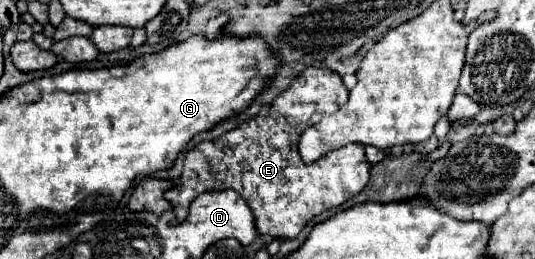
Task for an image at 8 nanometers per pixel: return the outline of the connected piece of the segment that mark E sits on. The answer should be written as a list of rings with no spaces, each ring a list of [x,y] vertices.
[[[306,68],[304,74],[300,74],[288,90],[284,90],[268,108],[268,114],[260,114],[248,122],[242,122],[238,128],[222,134],[222,138],[212,140],[212,142],[202,142],[194,150],[186,154],[184,160],[184,170],[180,176],[180,186],[178,186],[178,206],[176,212],[178,216],[184,216],[188,212],[190,202],[194,200],[194,186],[208,186],[208,190],[236,190],[246,204],[250,206],[256,222],[258,234],[268,234],[278,240],[294,240],[300,230],[318,214],[340,206],[348,198],[356,196],[358,192],[364,190],[368,184],[370,176],[370,164],[364,156],[364,146],[362,144],[348,144],[340,150],[334,150],[332,154],[322,156],[314,164],[304,164],[298,156],[298,138],[300,134],[320,122],[324,114],[336,112],[344,102],[348,100],[348,90],[342,84],[342,78],[336,72],[324,70],[324,68]]]

